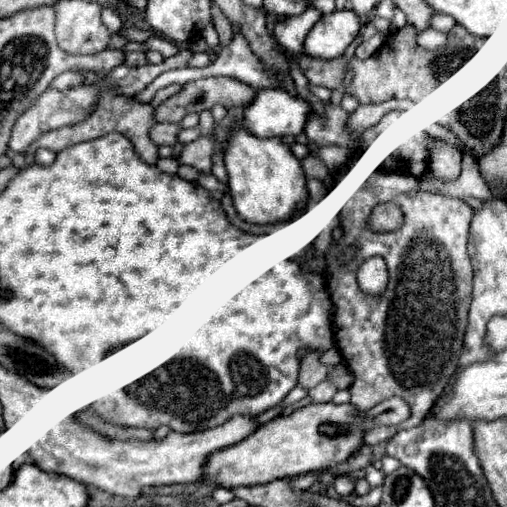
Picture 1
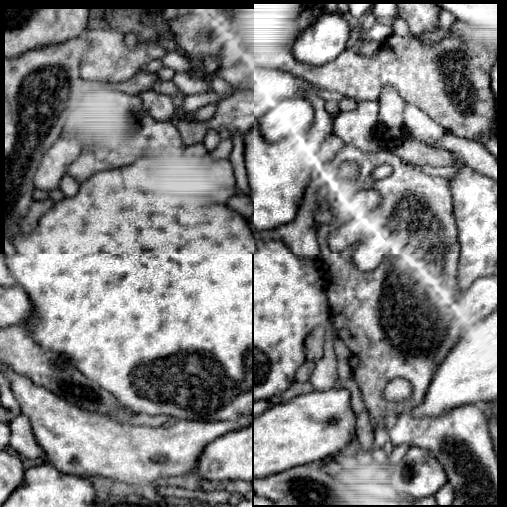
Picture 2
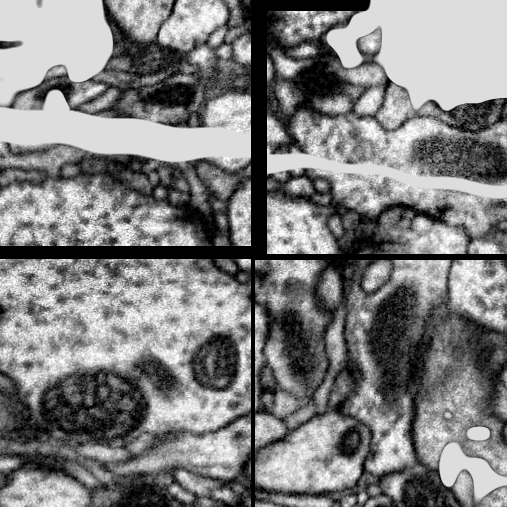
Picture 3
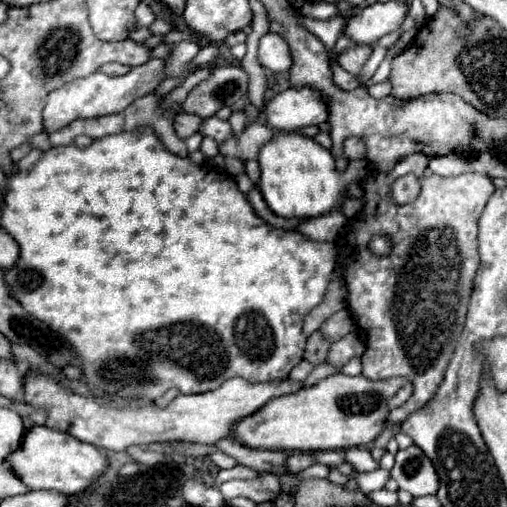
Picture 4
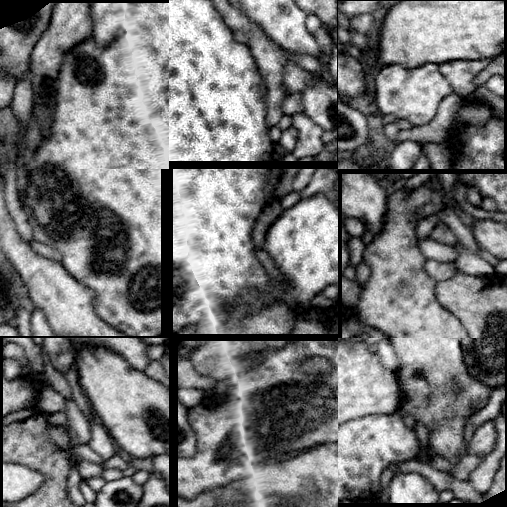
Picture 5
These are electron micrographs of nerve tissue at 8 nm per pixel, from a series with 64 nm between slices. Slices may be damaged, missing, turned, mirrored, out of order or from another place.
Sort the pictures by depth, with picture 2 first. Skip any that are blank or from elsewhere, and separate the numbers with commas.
2, 1, 4, 5, 3

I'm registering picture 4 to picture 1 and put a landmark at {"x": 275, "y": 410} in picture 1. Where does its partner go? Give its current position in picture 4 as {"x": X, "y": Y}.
{"x": 285, "y": 381}

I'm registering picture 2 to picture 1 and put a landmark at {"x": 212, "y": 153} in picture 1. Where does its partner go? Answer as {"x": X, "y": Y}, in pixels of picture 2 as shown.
{"x": 236, "y": 173}

